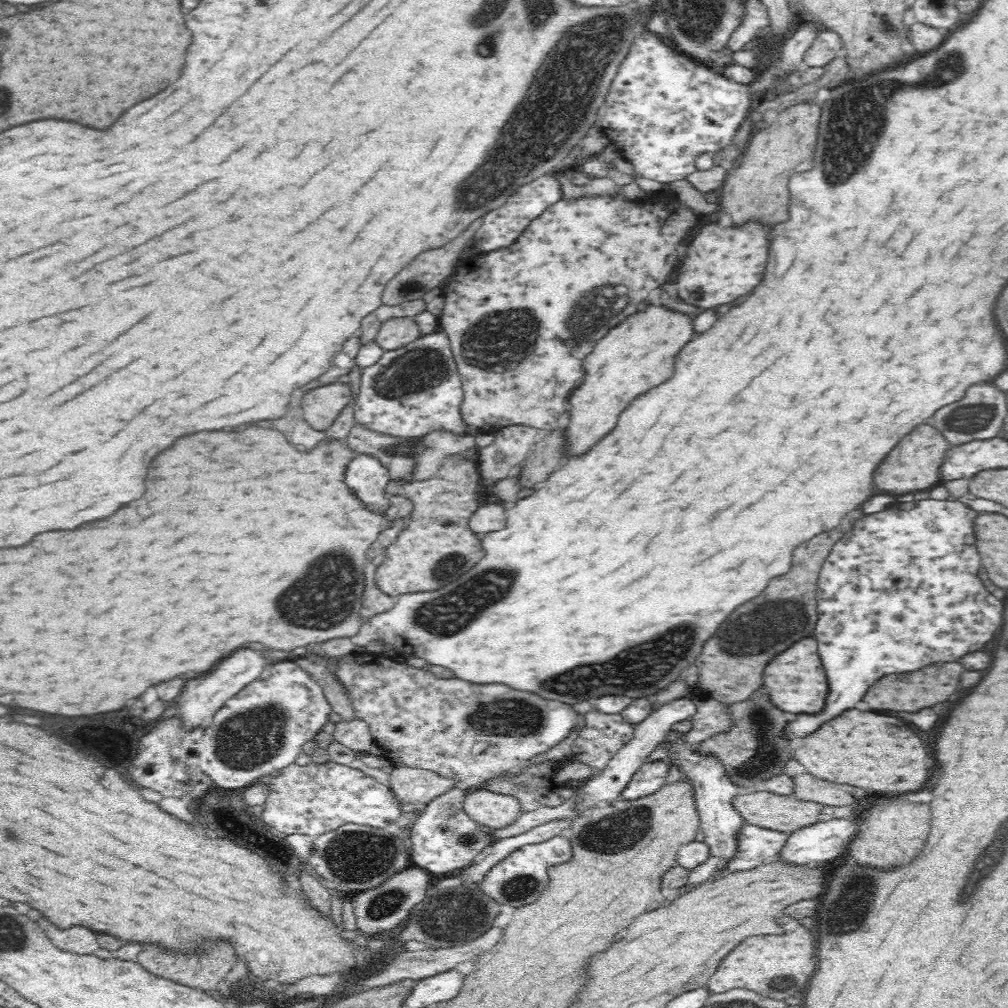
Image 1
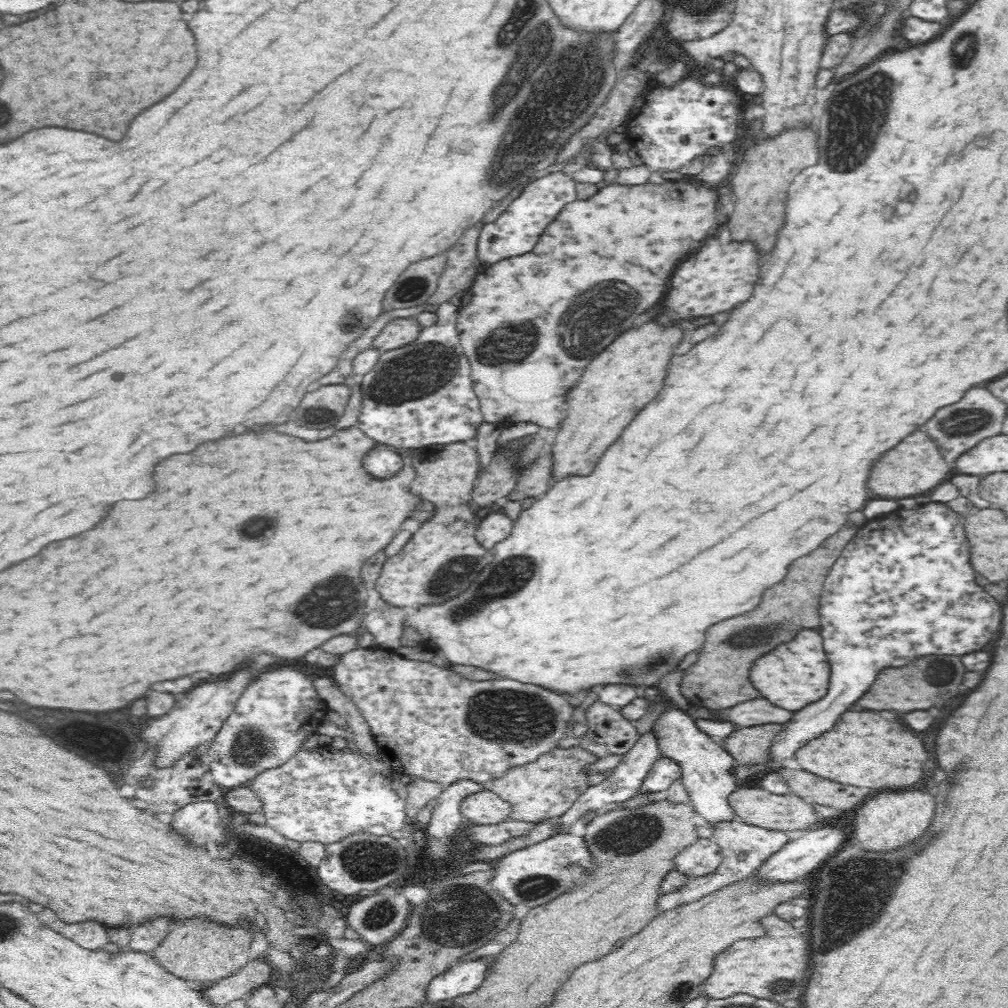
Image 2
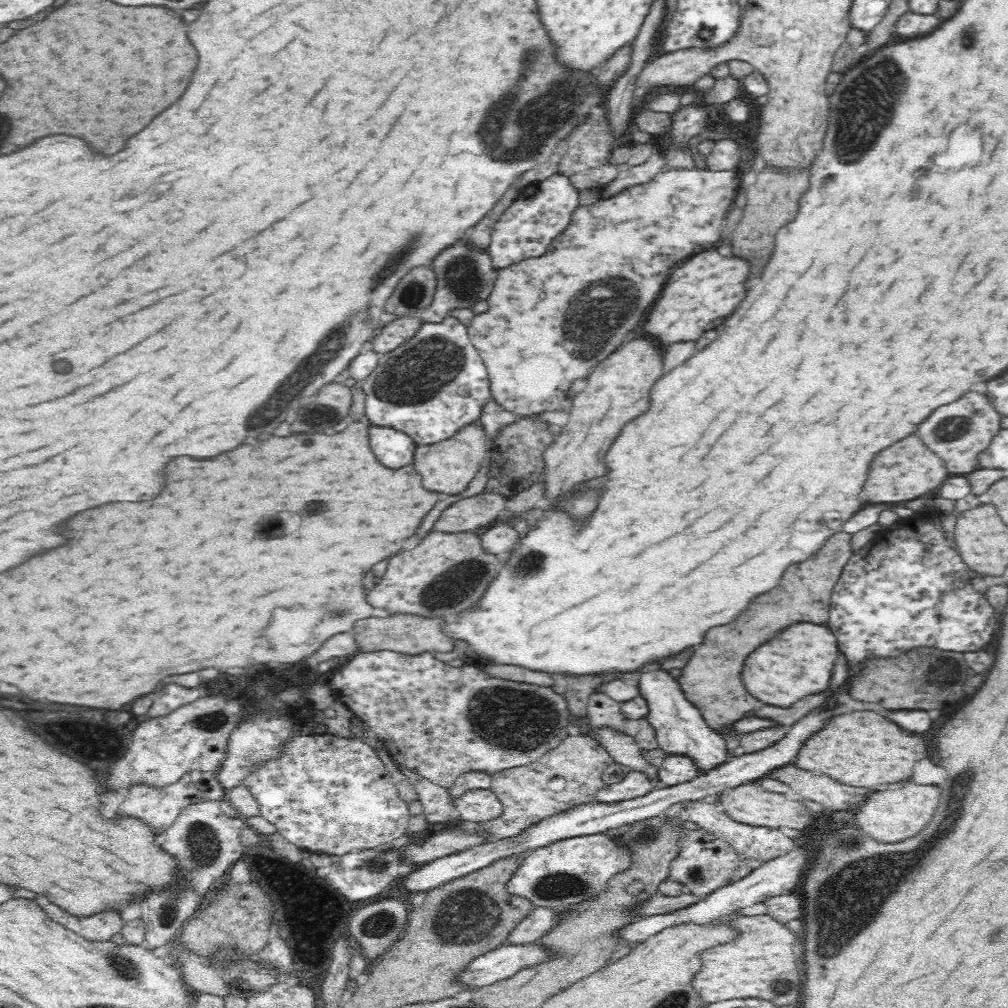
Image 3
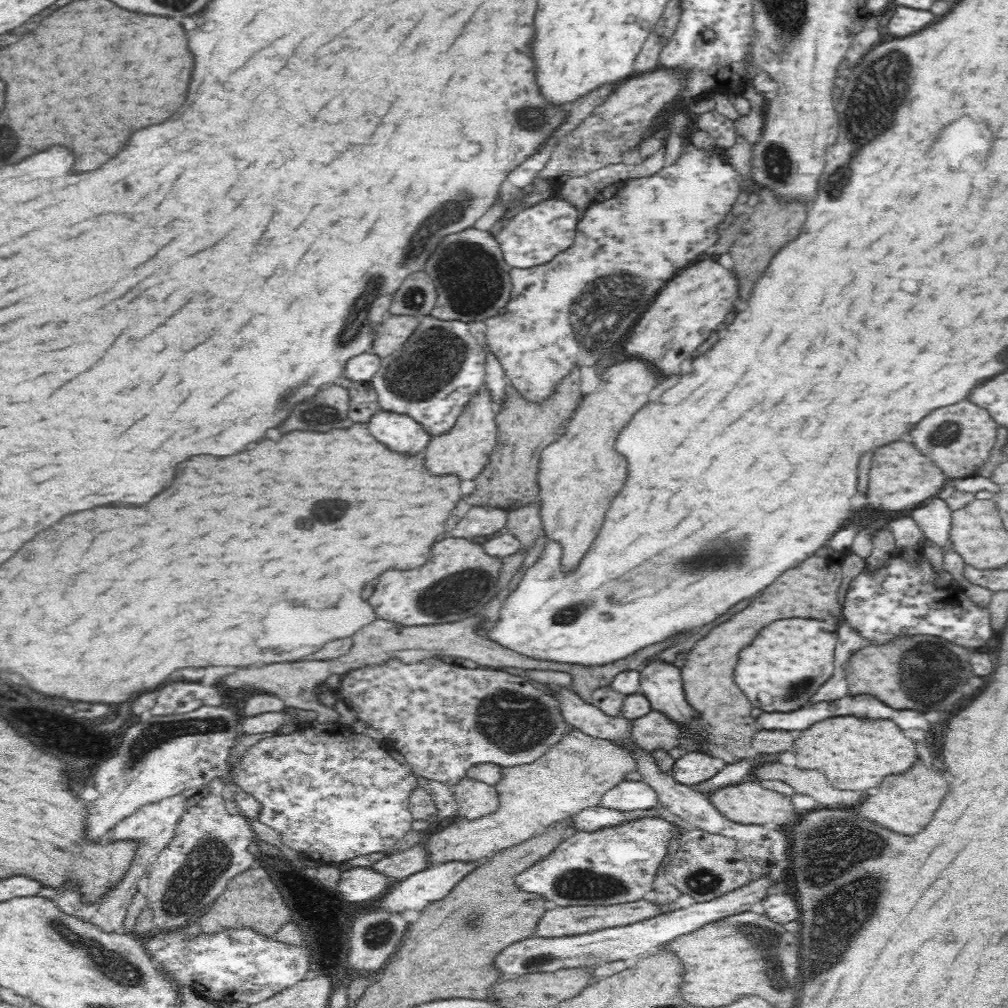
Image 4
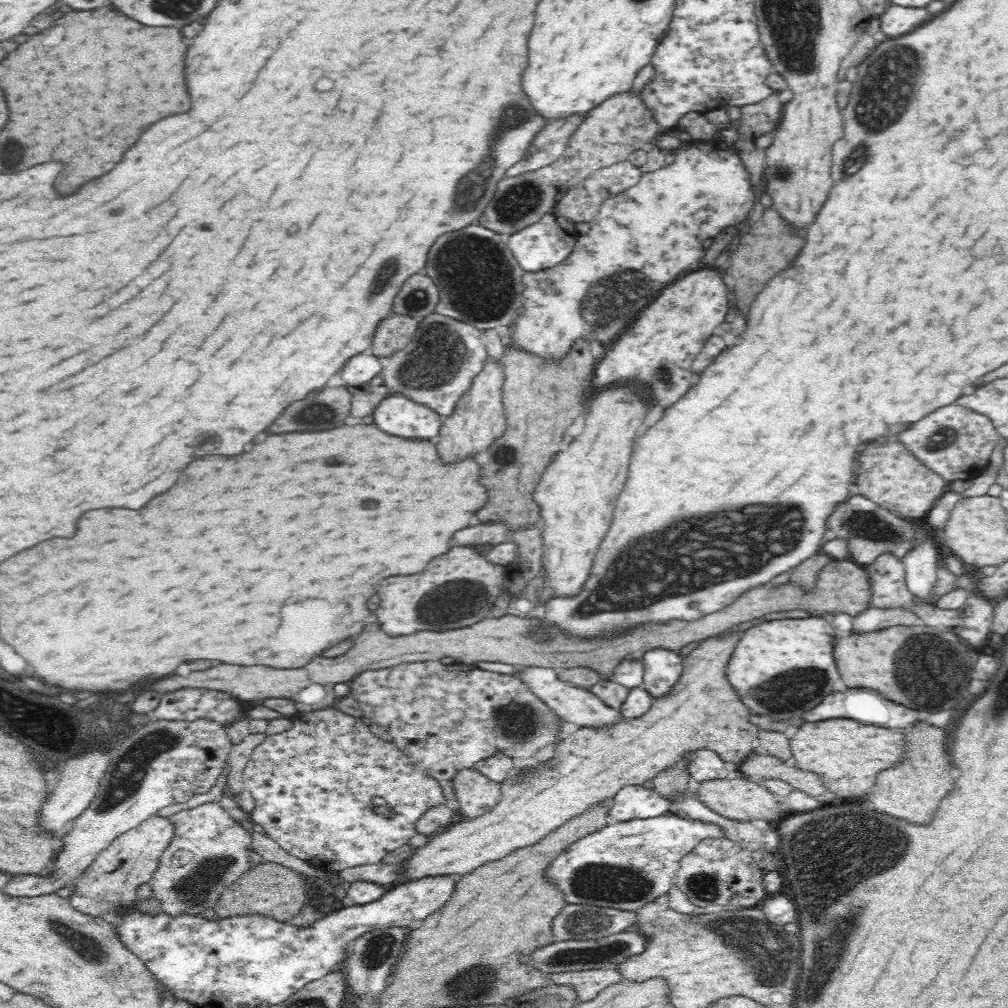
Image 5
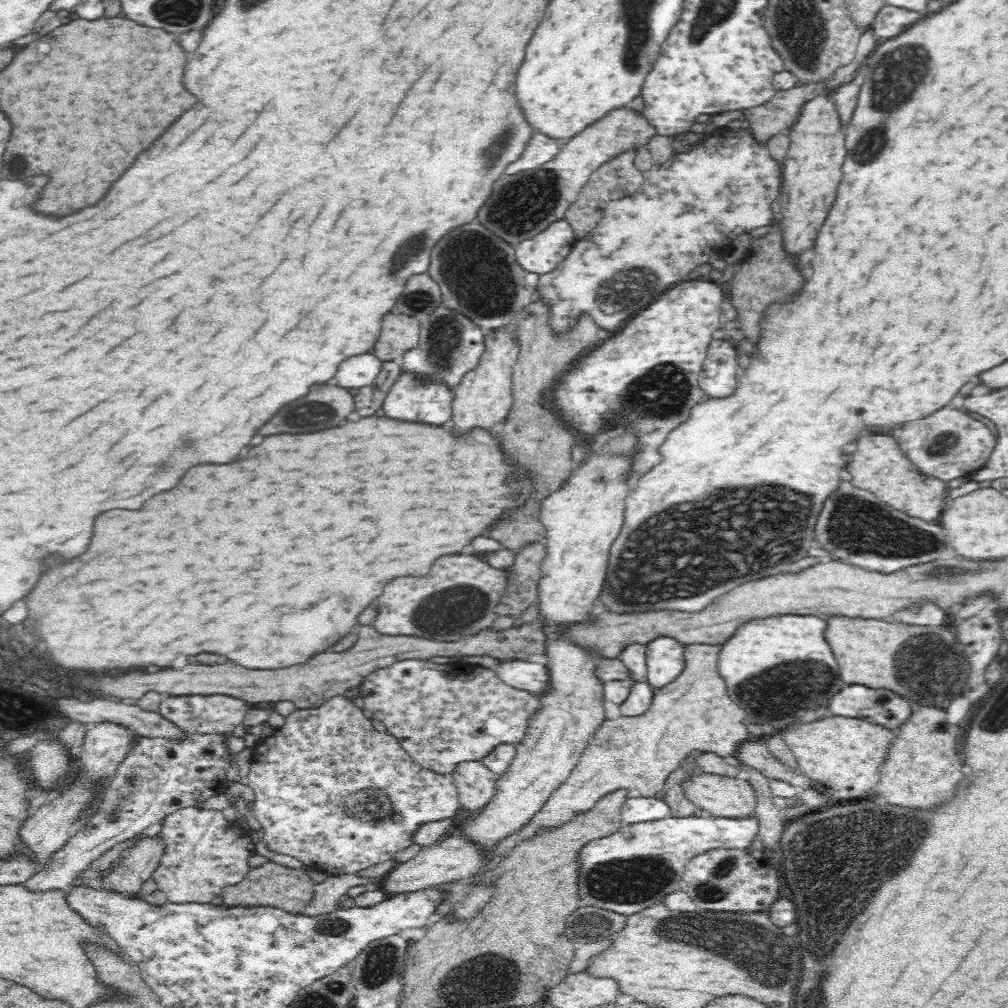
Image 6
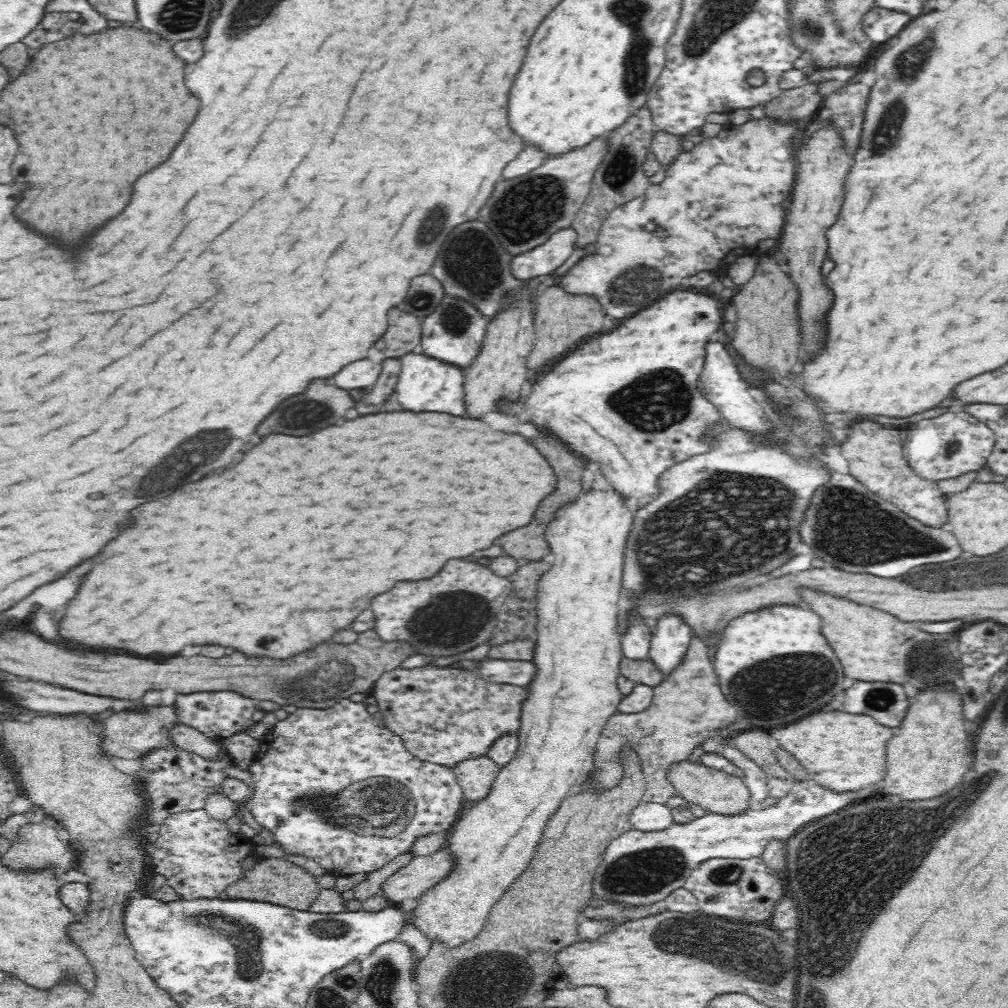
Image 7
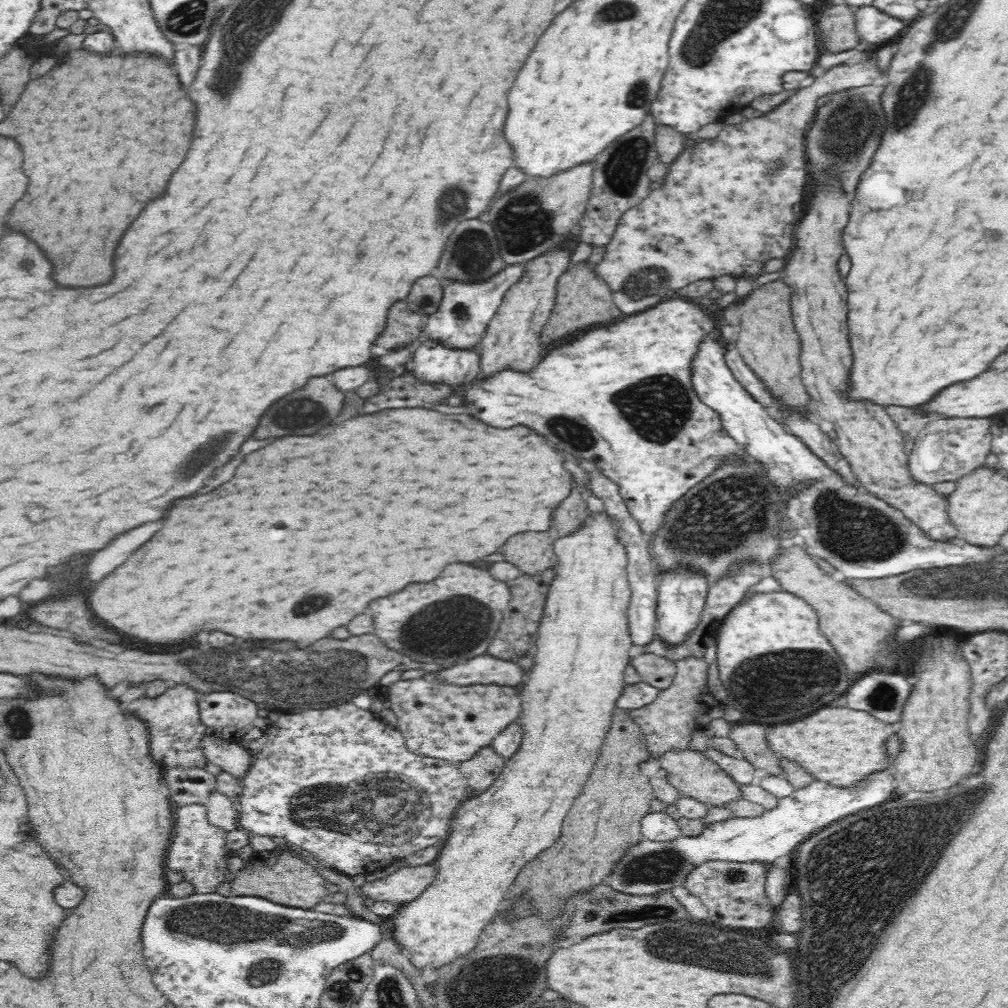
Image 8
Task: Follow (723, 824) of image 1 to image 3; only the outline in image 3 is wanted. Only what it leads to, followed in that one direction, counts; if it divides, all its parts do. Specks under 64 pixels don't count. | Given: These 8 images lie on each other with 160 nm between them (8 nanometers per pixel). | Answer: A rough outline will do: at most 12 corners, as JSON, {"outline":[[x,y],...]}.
{"outline":[[667,672],[637,676],[657,748],[695,774],[731,757]]}

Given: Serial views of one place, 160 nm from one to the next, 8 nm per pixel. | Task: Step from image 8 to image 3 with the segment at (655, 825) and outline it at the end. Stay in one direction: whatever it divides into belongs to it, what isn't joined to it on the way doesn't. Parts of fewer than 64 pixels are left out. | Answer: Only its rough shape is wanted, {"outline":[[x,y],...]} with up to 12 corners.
{"outline":[[631,770],[593,794],[603,803],[642,796],[653,788],[644,771]]}

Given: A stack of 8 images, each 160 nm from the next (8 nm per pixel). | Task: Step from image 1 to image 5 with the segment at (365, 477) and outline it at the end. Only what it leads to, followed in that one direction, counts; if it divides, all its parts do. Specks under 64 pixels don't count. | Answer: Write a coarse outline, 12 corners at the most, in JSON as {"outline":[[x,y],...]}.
{"outline":[[392,394],[374,426],[404,440],[432,440],[442,418]]}

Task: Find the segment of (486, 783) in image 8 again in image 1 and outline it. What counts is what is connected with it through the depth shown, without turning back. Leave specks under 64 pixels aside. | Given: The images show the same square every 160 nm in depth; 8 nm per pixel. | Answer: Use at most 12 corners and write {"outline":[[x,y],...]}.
{"outline":[[484,787],[467,792],[464,810],[490,830],[514,824],[515,796]]}

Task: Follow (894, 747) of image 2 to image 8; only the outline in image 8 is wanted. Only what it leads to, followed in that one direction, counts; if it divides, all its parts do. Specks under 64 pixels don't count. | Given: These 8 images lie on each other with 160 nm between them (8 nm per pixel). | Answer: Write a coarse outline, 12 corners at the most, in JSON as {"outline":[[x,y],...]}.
{"outline":[[822,708],[774,726],[778,756],[850,788],[890,768],[897,729]]}

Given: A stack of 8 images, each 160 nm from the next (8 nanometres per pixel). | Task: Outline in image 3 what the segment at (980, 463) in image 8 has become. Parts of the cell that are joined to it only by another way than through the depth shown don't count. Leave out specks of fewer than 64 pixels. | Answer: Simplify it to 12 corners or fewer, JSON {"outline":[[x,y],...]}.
{"outline":[[992,397],[938,408],[920,438],[953,475],[976,470],[1001,430]]}

